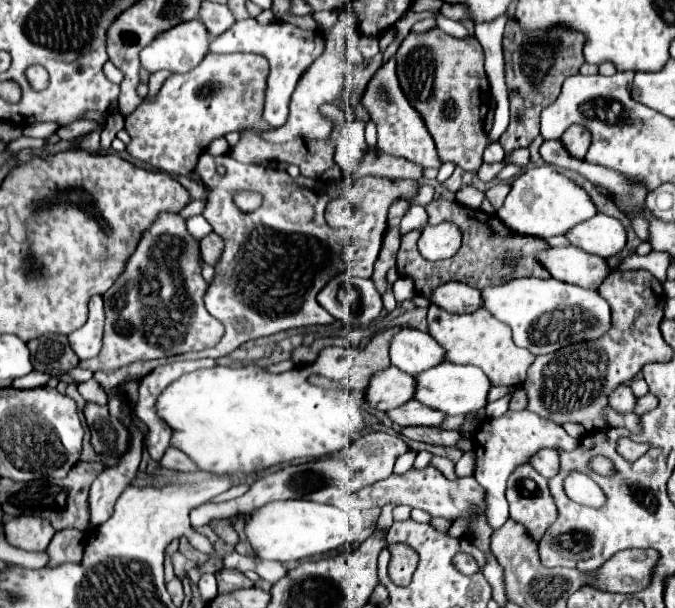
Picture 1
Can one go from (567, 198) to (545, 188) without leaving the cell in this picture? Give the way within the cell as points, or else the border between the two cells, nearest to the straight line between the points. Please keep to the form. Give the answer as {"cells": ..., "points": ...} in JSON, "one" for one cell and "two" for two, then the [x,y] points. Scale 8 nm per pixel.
{"cells":"one","points":[[556,198]]}

